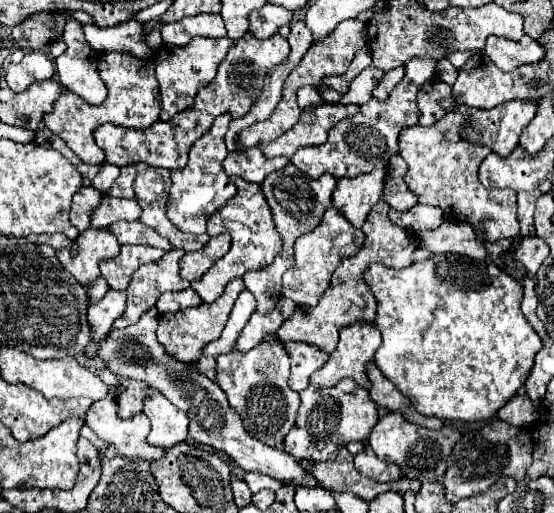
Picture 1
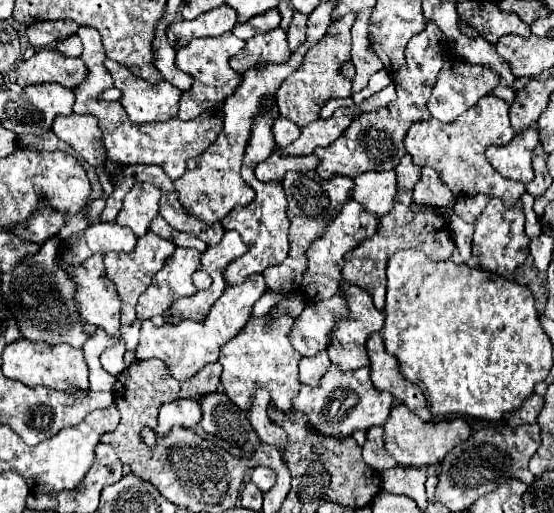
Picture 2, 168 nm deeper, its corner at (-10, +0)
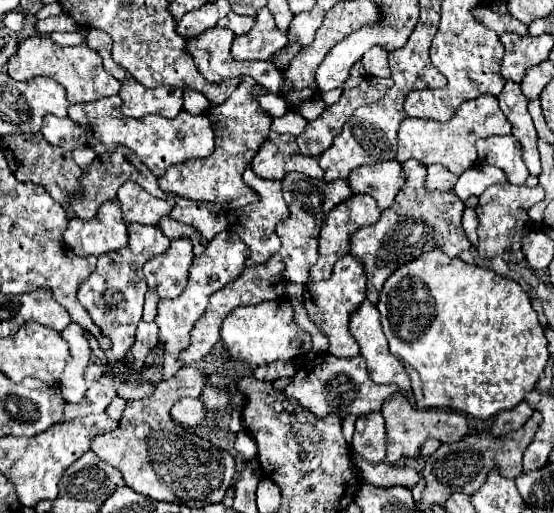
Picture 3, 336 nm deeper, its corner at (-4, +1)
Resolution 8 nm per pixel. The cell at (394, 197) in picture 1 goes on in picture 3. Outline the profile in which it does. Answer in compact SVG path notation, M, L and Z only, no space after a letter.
M434 164L434 166L428 166L428 174L426 174L426 190L428 192L450 192L456 184L458 176L444 170L440 164Z

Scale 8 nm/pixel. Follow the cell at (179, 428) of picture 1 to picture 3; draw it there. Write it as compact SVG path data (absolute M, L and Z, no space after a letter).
M180 398L172 406L172 420L182 426L200 426L204 420L202 412L202 400L198 398Z

